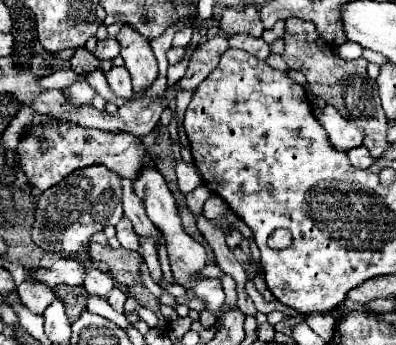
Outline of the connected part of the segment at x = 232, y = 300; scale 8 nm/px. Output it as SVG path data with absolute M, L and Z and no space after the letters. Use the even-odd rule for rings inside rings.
M222 275L220 281L222 281L224 293L226 293L226 301L228 301L230 309L236 309L236 283L234 283L234 279L230 279L228 275Z

